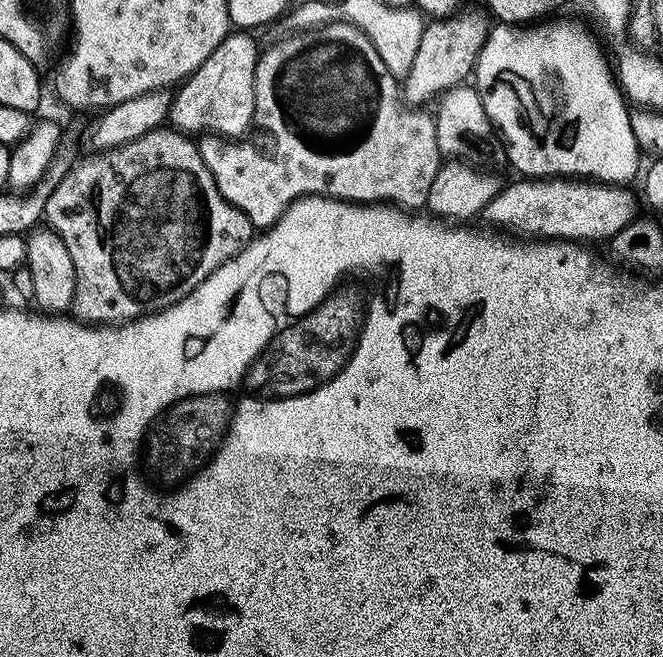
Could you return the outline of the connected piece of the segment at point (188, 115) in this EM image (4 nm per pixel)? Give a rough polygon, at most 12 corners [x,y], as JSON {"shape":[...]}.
{"shape":[[229,31],[175,89],[171,127],[243,137],[258,47]]}

